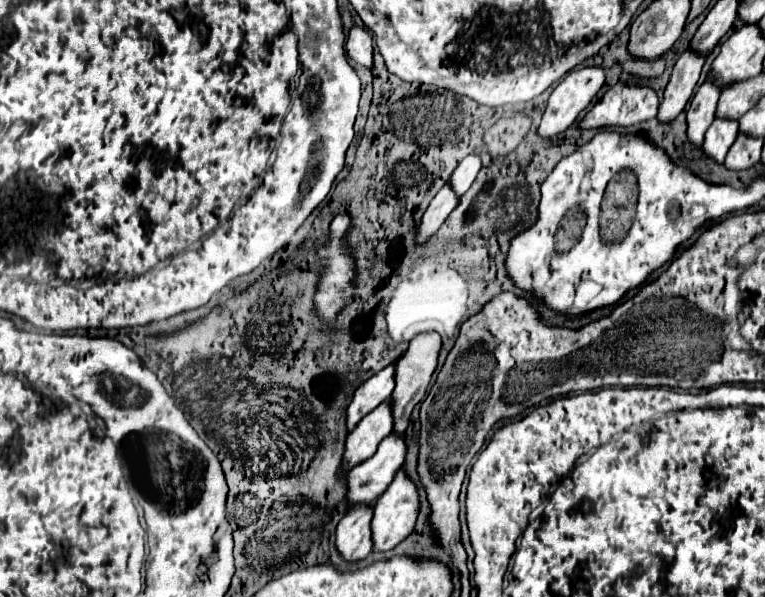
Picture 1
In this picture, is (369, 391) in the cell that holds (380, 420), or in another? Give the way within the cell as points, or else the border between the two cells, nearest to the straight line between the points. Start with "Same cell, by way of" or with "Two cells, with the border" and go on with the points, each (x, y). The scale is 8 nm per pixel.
Two cells, with the border (349, 431), (352, 431), (356, 424), (366, 414), (372, 412), (374, 408), (377, 408), (384, 402), (390, 402)

